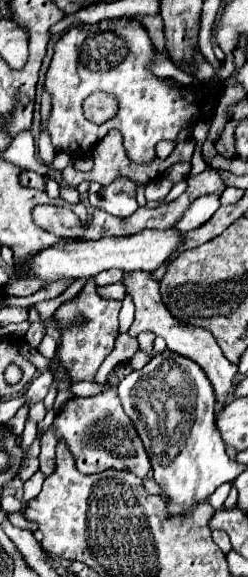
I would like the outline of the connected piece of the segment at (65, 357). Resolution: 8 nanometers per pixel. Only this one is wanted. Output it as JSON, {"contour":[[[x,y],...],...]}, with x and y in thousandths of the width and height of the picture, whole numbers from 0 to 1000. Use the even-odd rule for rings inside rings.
{"contour":[[[359,489],[310,516],[294,520],[270,520],[254,523],[222,548],[238,551],[238,565],[246,565],[246,600],[230,607],[230,617],[246,620],[246,631],[270,638],[278,652],[294,662],[327,662],[327,659],[375,659],[383,655],[383,645],[391,638],[407,634],[407,627],[423,624],[423,617],[456,607],[456,596],[464,596],[464,586],[480,579],[480,558],[472,558],[472,548],[480,548],[480,537],[488,537],[488,523],[480,520],[423,520],[407,513],[391,513],[383,506],[383,492]],[[294,548],[351,548],[359,558],[335,562],[335,565],[286,565],[278,555]]]}

